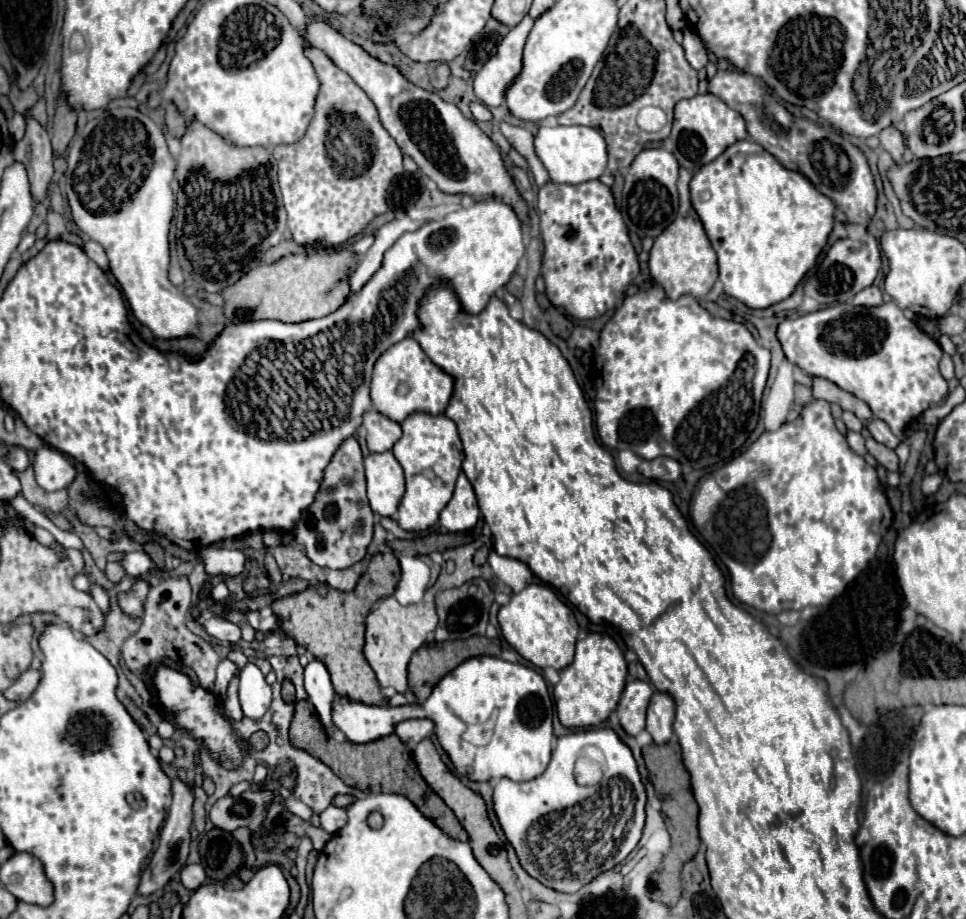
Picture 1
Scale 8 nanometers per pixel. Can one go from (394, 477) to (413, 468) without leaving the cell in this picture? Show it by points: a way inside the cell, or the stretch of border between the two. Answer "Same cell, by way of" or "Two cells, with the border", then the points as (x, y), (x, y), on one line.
Two cells, with the border (391, 451), (402, 466), (405, 475), (405, 493), (395, 518)

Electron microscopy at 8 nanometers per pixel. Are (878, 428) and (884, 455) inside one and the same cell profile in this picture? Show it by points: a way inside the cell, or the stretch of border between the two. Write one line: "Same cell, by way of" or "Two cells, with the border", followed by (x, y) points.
Two cells, with the border (868, 435), (871, 435), (876, 441), (878, 441), (878, 443), (883, 443), (884, 445), (886, 445), (886, 447), (889, 447), (890, 449), (894, 450)

